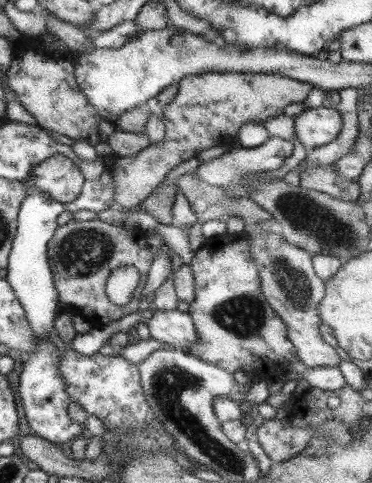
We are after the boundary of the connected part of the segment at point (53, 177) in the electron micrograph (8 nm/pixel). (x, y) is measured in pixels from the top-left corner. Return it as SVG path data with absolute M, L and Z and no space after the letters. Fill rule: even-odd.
M55 155L30 169L26 183L37 187L59 203L69 203L80 193L84 179L82 172L63 155Z

